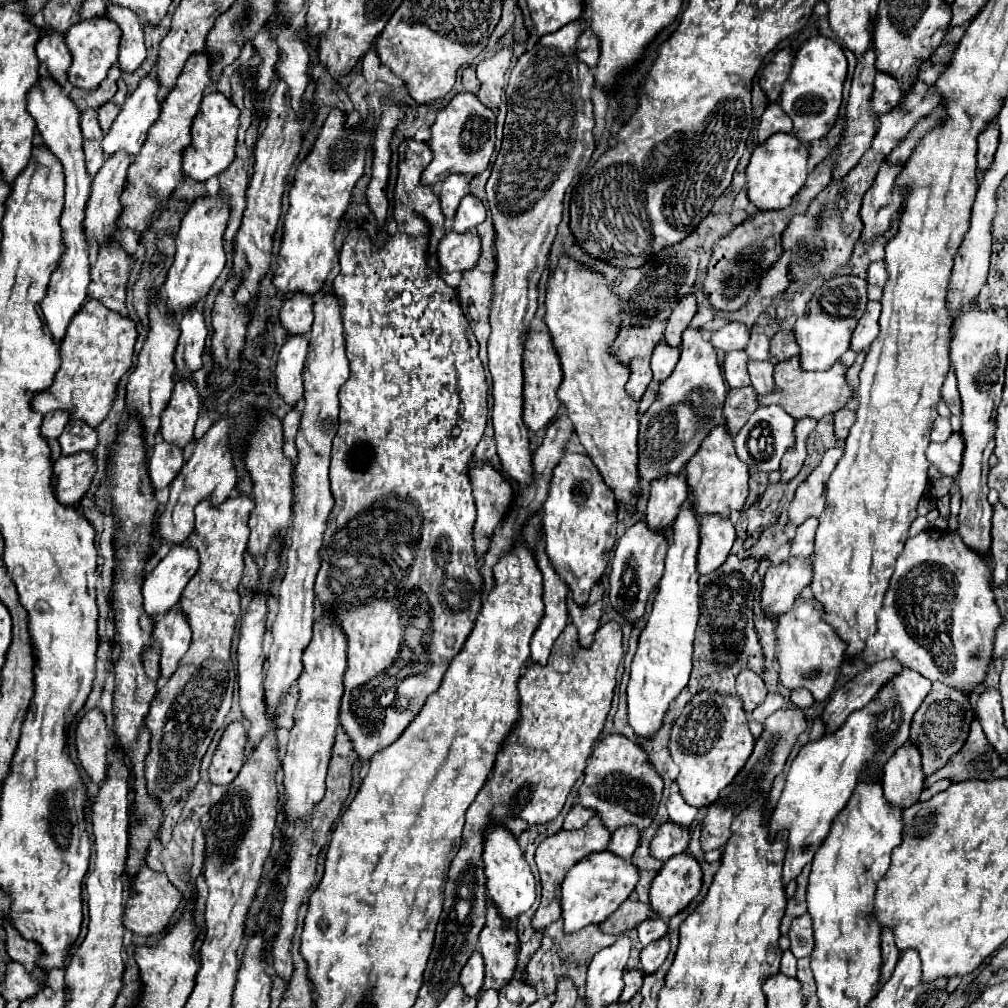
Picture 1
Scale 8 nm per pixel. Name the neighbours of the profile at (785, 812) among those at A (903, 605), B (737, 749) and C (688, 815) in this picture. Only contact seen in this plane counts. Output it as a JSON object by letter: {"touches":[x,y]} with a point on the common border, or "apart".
{"A":{"touches":[918,672]},"B":"apart","C":"apart"}

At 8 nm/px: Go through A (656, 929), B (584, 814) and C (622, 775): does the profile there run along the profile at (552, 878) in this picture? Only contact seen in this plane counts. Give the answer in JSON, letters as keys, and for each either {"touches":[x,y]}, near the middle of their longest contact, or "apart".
{"A":"apart","B":{"touches":[580,826]},"C":{"touches":[603,822]}}

